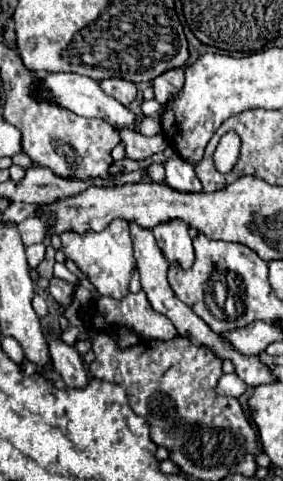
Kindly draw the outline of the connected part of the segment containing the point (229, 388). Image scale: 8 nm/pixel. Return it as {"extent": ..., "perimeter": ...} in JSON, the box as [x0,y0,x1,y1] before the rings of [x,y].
{"extent":[218,373,246,397],"perimeter":[[[230,373],[230,375],[222,375],[220,383],[218,383],[218,391],[220,395],[230,395],[230,397],[240,397],[244,391],[246,391],[246,383],[236,375],[236,373]]]}

